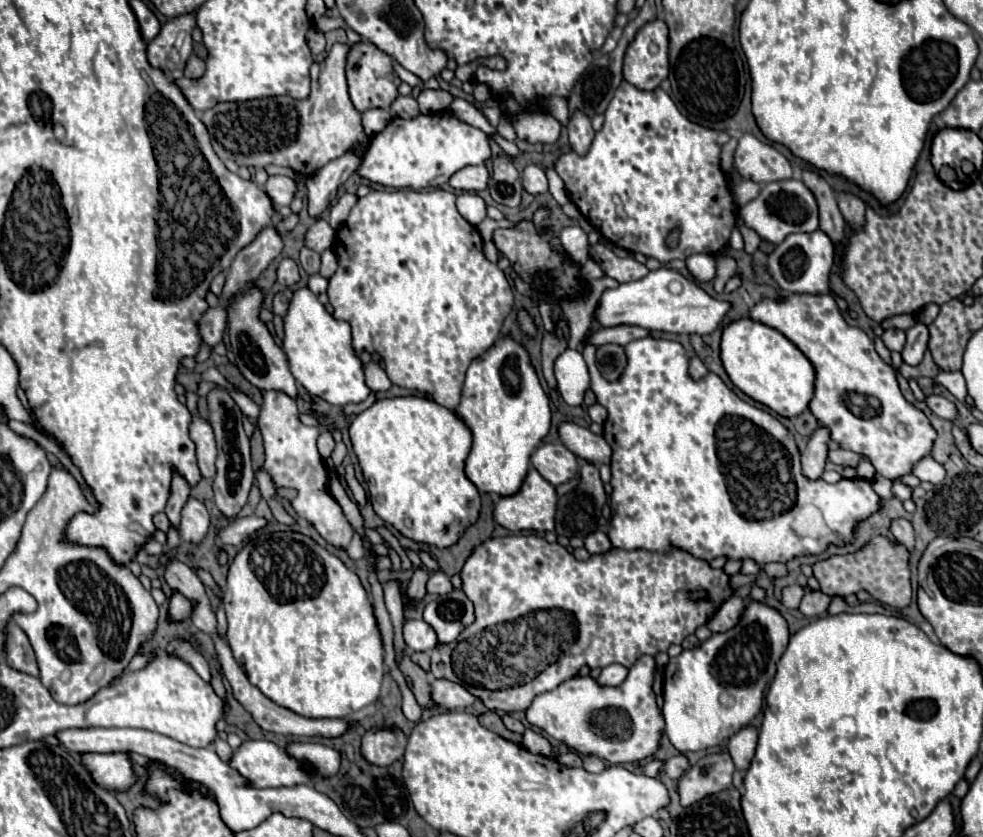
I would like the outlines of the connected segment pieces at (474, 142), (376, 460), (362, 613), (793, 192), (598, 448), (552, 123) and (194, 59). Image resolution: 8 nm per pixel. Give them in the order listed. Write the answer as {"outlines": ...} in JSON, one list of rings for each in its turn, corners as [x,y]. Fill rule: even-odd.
{"outlines":[[[[453,113],[417,115],[413,119],[395,117],[381,133],[371,137],[359,175],[385,187],[427,189],[445,185],[455,171],[469,165],[483,165],[489,157],[489,137],[481,129],[459,121]]],[[[423,395],[385,397],[351,421],[349,435],[369,485],[369,501],[375,513],[405,537],[445,549],[457,543],[465,527],[477,521],[481,497],[465,475],[471,429],[455,411]],[[469,499],[475,505],[469,507]]],[[[261,531],[257,535],[253,535],[247,545],[235,555],[229,573],[227,573],[227,589],[223,595],[223,607],[227,613],[227,621],[229,621],[229,629],[227,629],[227,643],[233,651],[233,657],[243,663],[243,669],[249,677],[249,681],[271,701],[275,701],[277,705],[283,705],[303,717],[327,717],[327,719],[345,719],[347,715],[371,705],[377,701],[379,697],[379,689],[381,689],[381,681],[385,675],[385,667],[383,667],[383,643],[381,643],[381,635],[377,629],[377,623],[373,625],[373,605],[367,597],[367,591],[363,589],[359,577],[349,571],[335,555],[331,555],[327,549],[323,549],[319,543],[315,543],[311,537],[303,535],[303,533],[293,533],[293,531]]],[[[797,179],[773,181],[763,185],[759,197],[749,201],[741,209],[741,217],[745,227],[755,229],[763,239],[771,243],[781,243],[791,233],[811,233],[819,227],[817,201],[813,193],[803,185],[803,181],[797,181]]],[[[565,421],[559,423],[557,431],[559,431],[559,441],[567,449],[571,449],[577,457],[591,461],[595,465],[611,461],[611,447],[607,445],[607,441],[601,435],[591,433],[587,427]]],[[[525,111],[513,117],[513,127],[517,137],[527,139],[529,143],[555,143],[561,131],[557,119],[537,111]]],[[[195,53],[189,57],[187,65],[185,65],[185,77],[201,77],[205,71],[205,61],[199,59]]]]}

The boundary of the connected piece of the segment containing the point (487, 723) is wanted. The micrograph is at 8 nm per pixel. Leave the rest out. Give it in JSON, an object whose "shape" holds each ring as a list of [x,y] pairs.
{"shape":[[[489,711],[489,717],[485,717],[485,715],[481,717],[481,715],[479,715],[479,719],[481,719],[481,725],[483,725],[483,727],[487,727],[487,729],[493,731],[493,733],[497,733],[499,737],[503,737],[503,739],[507,739],[507,741],[513,741],[513,743],[519,743],[519,741],[521,741],[521,735],[509,731],[509,729],[503,725],[501,717],[499,717],[495,711]]]}

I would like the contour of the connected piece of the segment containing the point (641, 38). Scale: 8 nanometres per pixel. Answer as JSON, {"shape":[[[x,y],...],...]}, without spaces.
{"shape":[[[665,21],[645,23],[629,43],[623,59],[623,77],[643,91],[659,87],[669,75],[669,31]]]}

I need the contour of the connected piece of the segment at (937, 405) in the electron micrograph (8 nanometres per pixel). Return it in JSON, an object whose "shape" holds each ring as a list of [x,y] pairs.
{"shape":[[[927,395],[925,397],[925,403],[927,403],[927,407],[935,413],[935,415],[939,415],[939,417],[943,417],[943,419],[955,419],[957,417],[957,409],[955,409],[955,405],[951,403],[951,401],[947,401],[945,397],[939,397],[939,395]]]}

